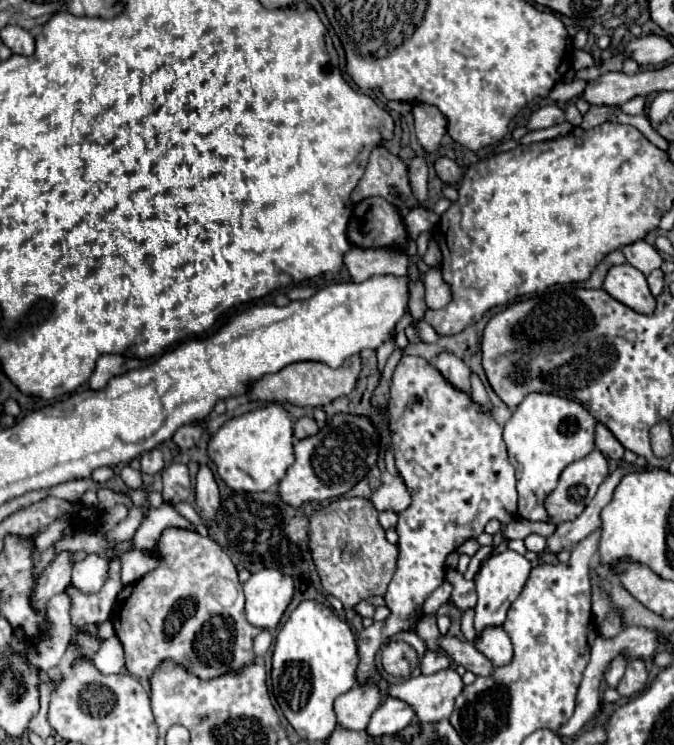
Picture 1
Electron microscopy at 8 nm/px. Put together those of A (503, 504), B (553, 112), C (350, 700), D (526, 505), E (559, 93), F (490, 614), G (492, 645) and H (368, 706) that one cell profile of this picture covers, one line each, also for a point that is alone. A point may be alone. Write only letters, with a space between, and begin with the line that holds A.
A
B
C H
D
E
F
G

